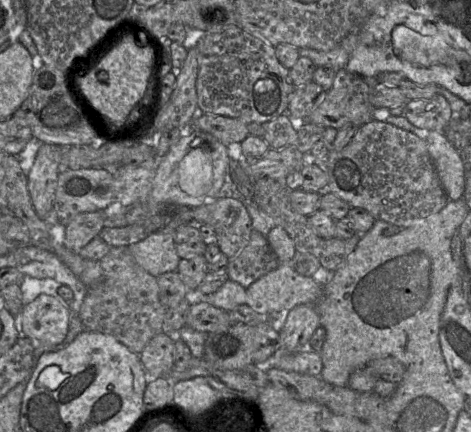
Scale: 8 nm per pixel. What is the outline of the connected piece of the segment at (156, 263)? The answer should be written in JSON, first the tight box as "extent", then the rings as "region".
{"extent":[128,230,180,277],"region":[[[158,230],[128,246],[137,264],[154,277],[177,270],[180,257],[174,245],[173,232]]]}

